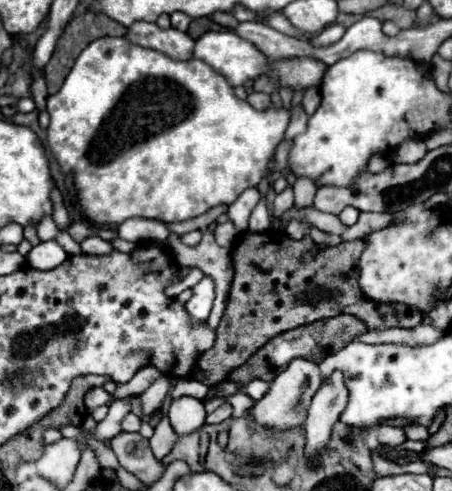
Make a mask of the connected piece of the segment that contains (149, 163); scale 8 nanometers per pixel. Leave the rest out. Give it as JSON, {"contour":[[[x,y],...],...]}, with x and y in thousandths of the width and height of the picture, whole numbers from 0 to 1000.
{"contour":[[[221,75],[221,79],[204,84],[173,112],[173,120],[168,120],[159,145],[150,149],[142,173],[133,177],[133,185],[106,198],[106,230],[111,230],[111,253],[104,261],[104,291],[113,316],[124,320],[124,328],[133,332],[142,352],[164,348],[168,381],[173,381],[173,409],[186,426],[186,438],[217,458],[235,458],[235,454],[265,458],[270,450],[279,450],[288,442],[323,442],[323,446],[350,446],[358,454],[394,454],[394,450],[429,446],[478,418],[518,413],[522,401],[540,385],[566,381],[580,369],[580,360],[588,356],[588,336],[606,320],[611,295],[628,283],[628,267],[633,267],[637,242],[642,242],[642,230],[633,222],[593,218],[588,226],[566,226],[549,206],[531,206],[518,193],[518,181],[509,177],[509,169],[487,149],[469,145],[469,136],[460,136],[460,128],[451,128],[442,120],[389,124],[345,100],[296,92],[279,75]]]}

